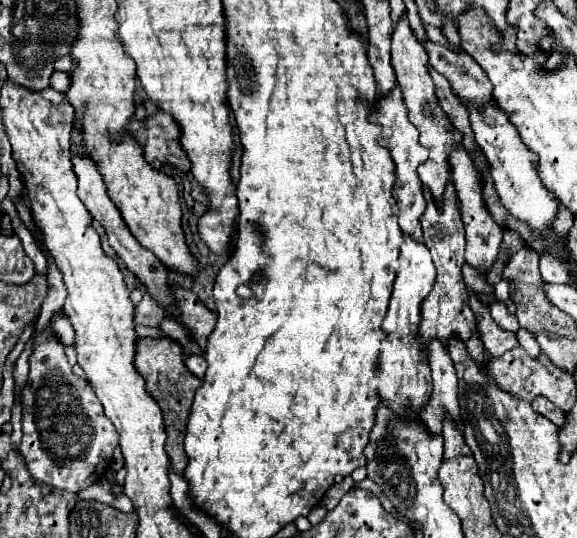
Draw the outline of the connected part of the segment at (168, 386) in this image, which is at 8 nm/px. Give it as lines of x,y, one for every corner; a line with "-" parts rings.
139,338
137,352
135,352
135,368
145,378
147,392
159,402
159,406
163,410
165,428
167,428
165,450
171,458
171,468
177,474
183,474
183,470
187,466
187,454
183,450
183,436
185,436
185,424
187,424
185,420
189,416
193,396
195,396
195,390
201,386
201,380
187,370
185,362
183,362
183,348
179,346
179,342
175,342
171,338
159,338
159,340

